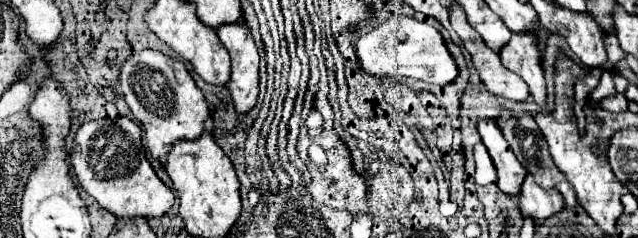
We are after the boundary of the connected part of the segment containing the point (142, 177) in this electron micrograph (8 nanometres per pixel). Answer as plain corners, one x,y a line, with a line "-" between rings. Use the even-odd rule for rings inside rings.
105,117
83,123
77,129
73,143
69,161
79,185
115,217
161,217
173,205
175,197
147,161
141,145
141,129
131,119

